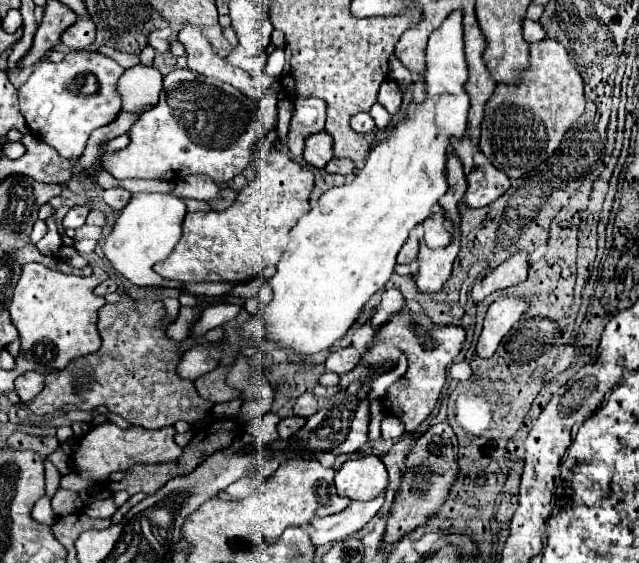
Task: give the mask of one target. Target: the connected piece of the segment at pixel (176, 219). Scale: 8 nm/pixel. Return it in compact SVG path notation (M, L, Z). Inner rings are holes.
M148 192L134 194L132 200L128 202L128 206L120 212L110 236L104 240L102 252L110 260L112 268L136 286L164 284L164 286L170 286L170 288L182 288L191 294L209 297L229 293L235 284L221 282L178 284L178 282L164 280L162 276L158 276L152 270L152 266L156 262L160 262L162 258L166 258L174 250L174 246L178 244L178 240L182 236L180 226L182 226L184 216L186 216L184 202L176 196L172 196L172 194L148 194Z

